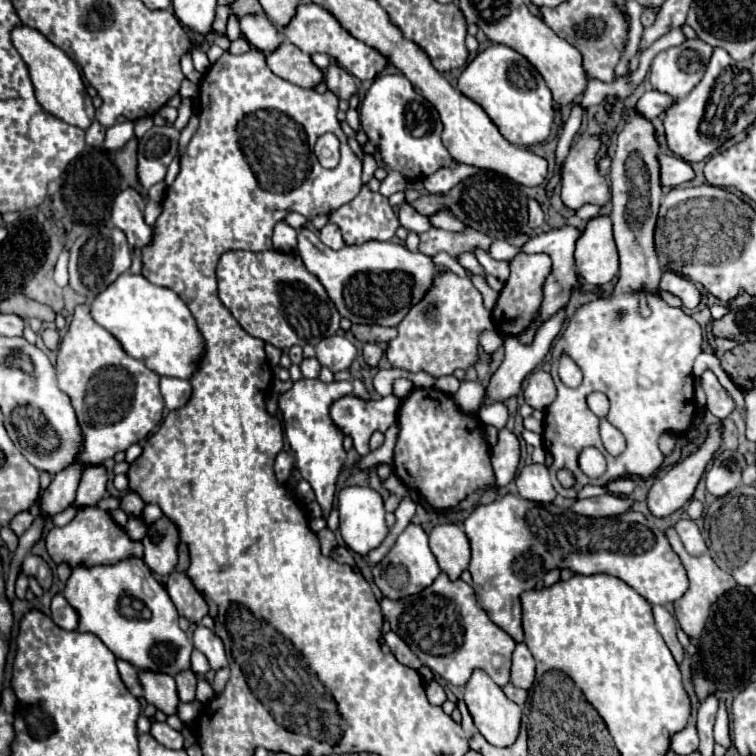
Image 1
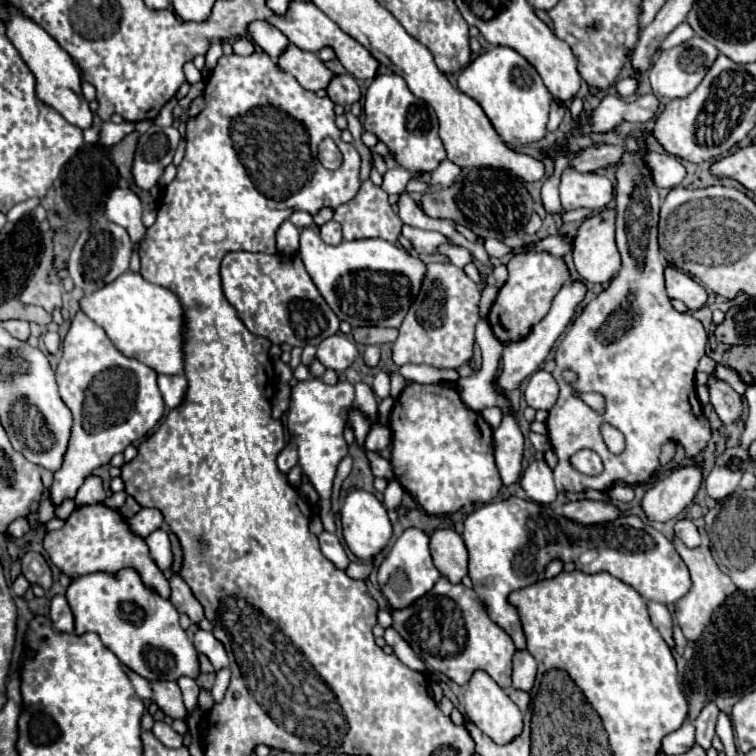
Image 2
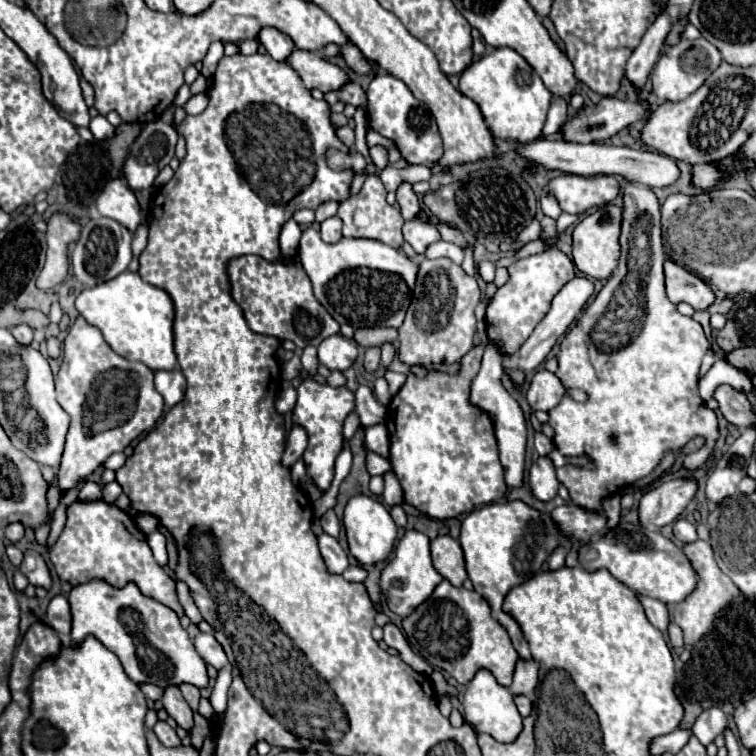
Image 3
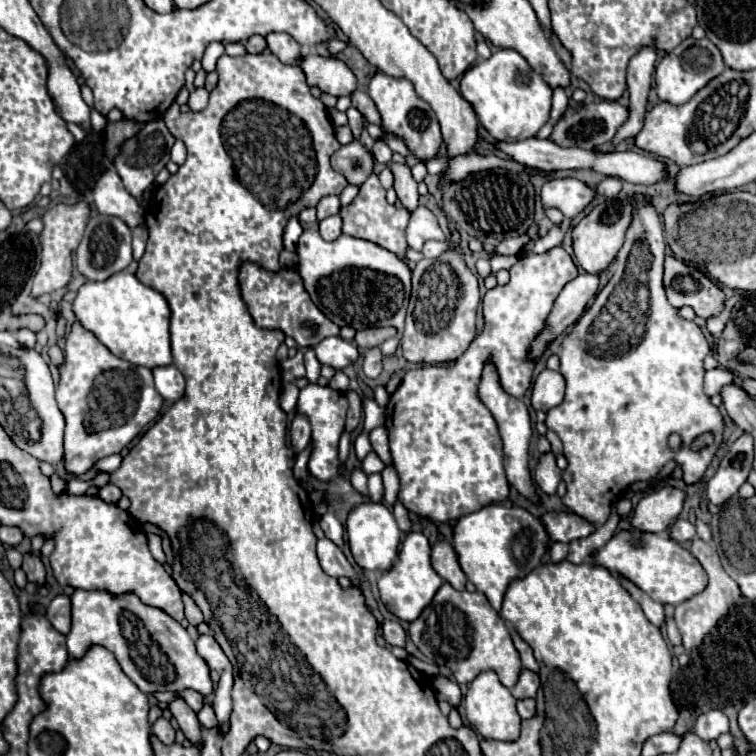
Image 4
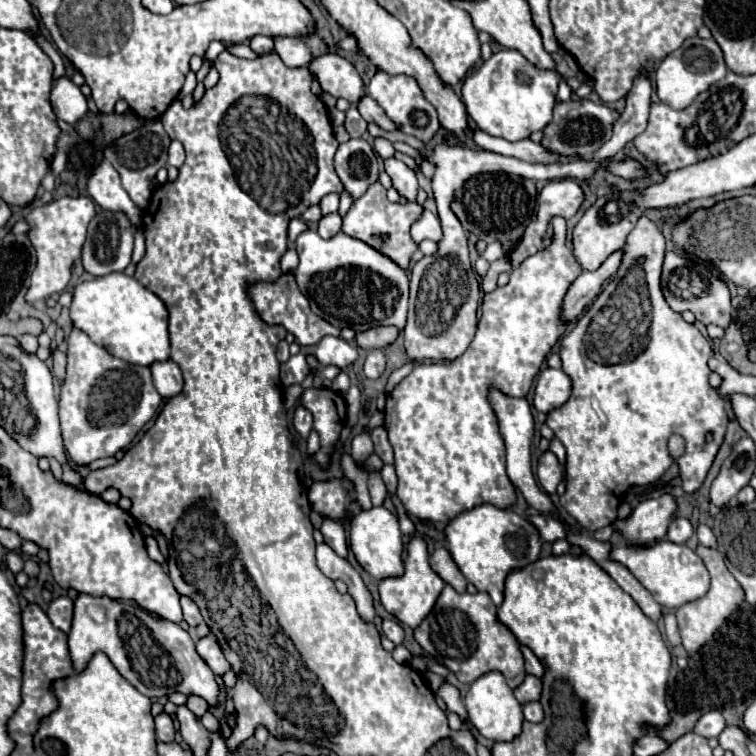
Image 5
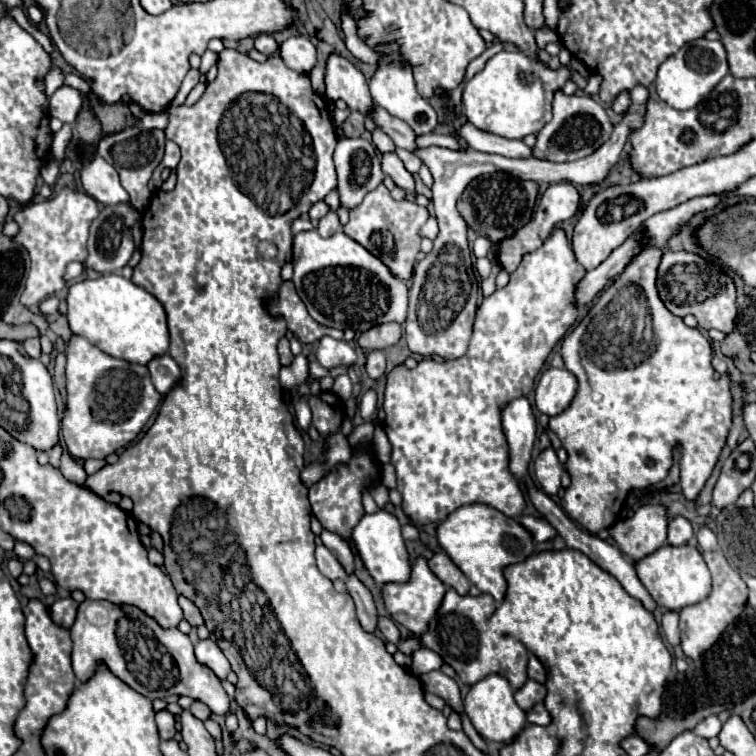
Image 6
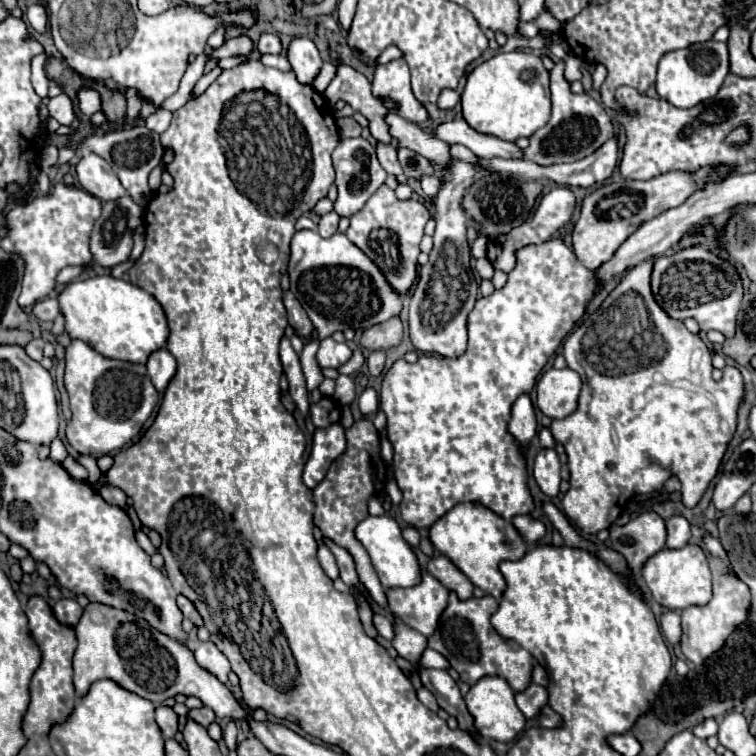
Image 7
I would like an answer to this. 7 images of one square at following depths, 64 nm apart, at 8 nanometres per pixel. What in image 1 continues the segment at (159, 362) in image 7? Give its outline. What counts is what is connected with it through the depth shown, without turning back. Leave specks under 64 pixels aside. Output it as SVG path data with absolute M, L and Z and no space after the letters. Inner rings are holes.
M162 376L160 378L160 392L162 392L162 398L166 402L166 408L168 410L178 410L188 402L188 398L192 394L192 386L190 386L188 380Z

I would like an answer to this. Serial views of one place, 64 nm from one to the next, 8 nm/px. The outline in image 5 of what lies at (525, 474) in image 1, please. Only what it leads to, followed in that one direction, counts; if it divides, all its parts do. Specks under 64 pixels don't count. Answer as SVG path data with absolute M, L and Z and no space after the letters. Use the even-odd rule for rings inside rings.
M546 450L540 458L538 458L538 468L536 468L536 476L538 476L538 482L542 486L542 490L546 494L554 494L556 492L556 486L560 484L562 480L562 466L558 462L558 458Z

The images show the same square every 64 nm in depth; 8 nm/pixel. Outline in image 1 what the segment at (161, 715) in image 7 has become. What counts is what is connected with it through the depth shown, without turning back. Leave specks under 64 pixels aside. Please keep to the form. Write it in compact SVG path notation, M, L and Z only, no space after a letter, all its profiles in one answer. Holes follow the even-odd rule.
M152 722L152 730L150 734L160 742L164 744L166 748L174 748L174 750L180 750L184 746L184 738L180 732L176 732L174 728L170 728L166 722Z

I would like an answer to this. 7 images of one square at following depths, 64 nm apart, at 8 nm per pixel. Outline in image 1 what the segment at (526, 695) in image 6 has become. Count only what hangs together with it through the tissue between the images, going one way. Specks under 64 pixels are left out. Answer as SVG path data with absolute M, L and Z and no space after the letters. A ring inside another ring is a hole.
M518 644L512 656L512 680L516 688L528 690L534 682L534 656L526 648L526 644Z

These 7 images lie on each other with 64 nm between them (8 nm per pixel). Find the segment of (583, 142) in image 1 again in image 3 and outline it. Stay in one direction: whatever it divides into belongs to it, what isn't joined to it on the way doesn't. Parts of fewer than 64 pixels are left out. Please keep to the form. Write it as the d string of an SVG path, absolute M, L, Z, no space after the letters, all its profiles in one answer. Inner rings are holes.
M562 174L548 182L546 190L558 200L564 212L582 214L592 206L612 202L620 194L620 184L610 176L582 178L574 174Z

